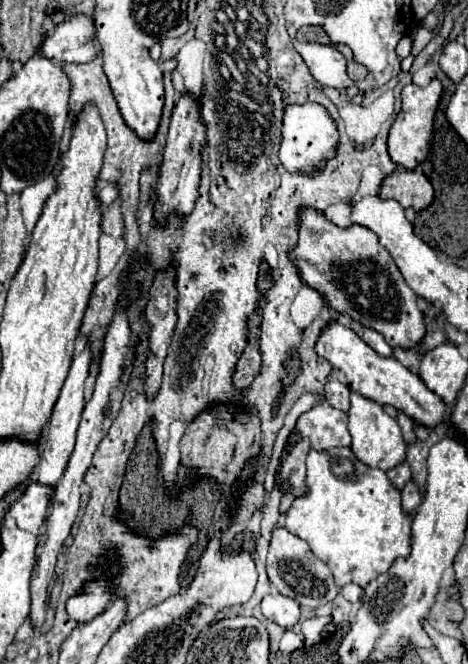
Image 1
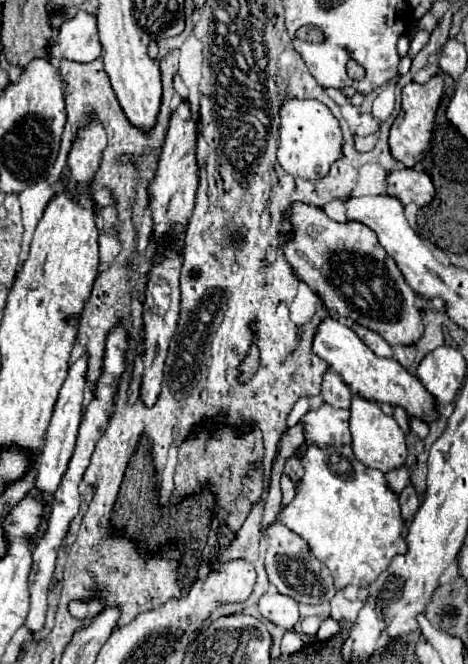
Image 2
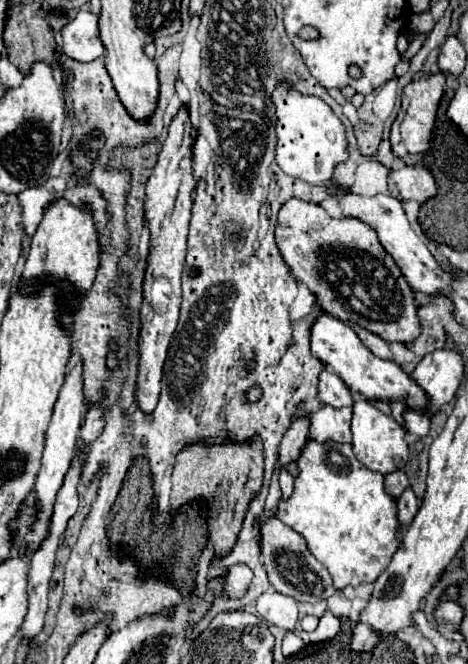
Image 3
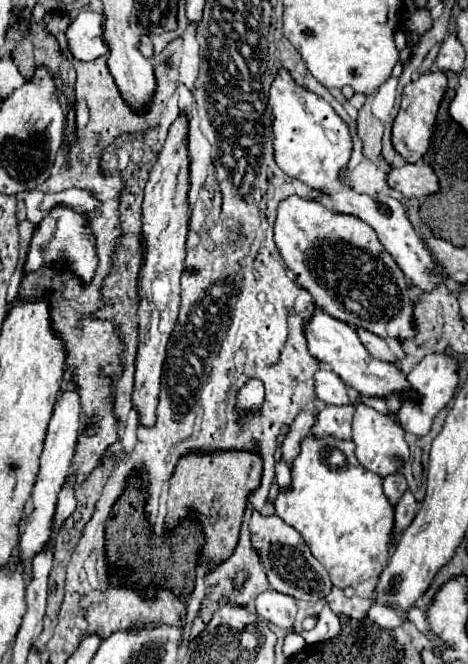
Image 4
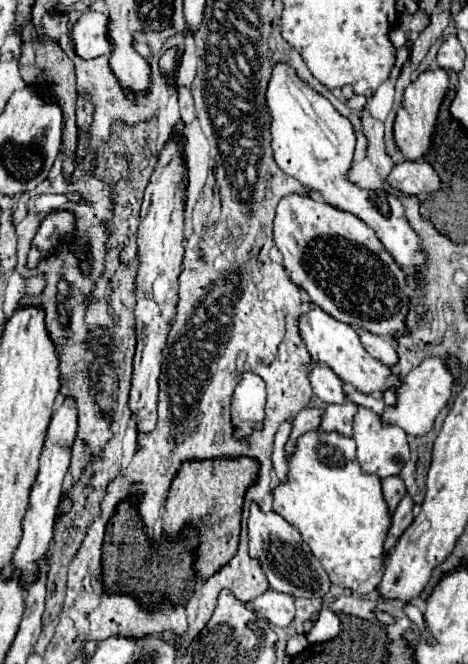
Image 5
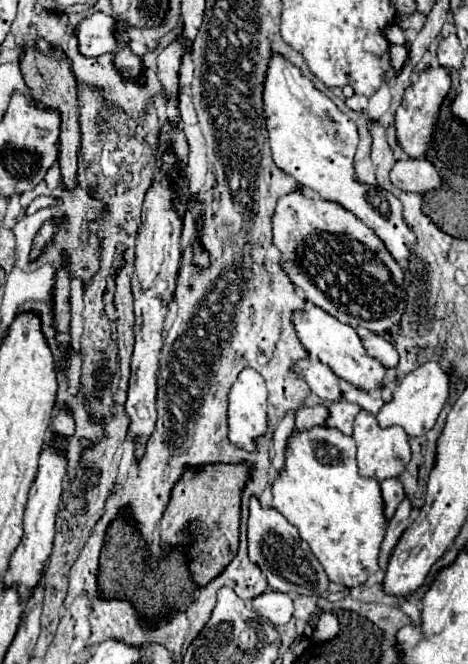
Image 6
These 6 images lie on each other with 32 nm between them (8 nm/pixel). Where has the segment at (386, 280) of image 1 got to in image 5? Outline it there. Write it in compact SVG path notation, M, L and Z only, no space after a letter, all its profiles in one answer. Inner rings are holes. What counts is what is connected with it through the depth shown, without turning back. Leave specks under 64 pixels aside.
M290 194L280 200L274 218L274 242L284 256L284 268L296 286L310 294L312 304L340 322L364 328L378 336L400 336L404 332L404 316L408 316L410 298L406 294L406 274L380 244L376 232L350 212L336 210L308 196Z

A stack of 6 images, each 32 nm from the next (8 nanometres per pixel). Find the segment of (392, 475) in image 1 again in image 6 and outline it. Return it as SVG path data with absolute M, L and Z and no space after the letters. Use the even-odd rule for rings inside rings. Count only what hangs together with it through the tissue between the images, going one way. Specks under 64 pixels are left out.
M398 478L382 482L382 498L386 504L386 518L392 518L396 506L404 500L404 486L400 484Z

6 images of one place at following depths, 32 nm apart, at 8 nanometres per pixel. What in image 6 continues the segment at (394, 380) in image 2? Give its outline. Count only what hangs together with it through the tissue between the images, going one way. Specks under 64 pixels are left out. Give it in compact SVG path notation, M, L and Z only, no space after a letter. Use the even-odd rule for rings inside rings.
M306 304L306 310L298 312L292 318L292 322L294 322L296 334L298 334L300 342L304 344L304 348L308 350L308 354L312 358L318 358L322 364L330 366L334 370L334 374L338 374L340 378L344 378L346 382L350 382L352 386L356 386L358 390L364 390L364 392L384 388L386 368L376 358L366 354L366 350L352 326L342 324L340 320L336 320L334 316L330 316L328 312L324 312L322 308L318 308L314 304Z

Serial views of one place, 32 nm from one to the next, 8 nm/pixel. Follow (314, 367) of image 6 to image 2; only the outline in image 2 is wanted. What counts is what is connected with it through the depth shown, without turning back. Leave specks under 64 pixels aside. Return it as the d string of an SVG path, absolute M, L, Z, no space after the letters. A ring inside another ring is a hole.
M328 372L324 376L322 382L322 398L324 402L328 402L334 408L350 408L350 400L352 400L352 392L350 388L340 380L338 374Z

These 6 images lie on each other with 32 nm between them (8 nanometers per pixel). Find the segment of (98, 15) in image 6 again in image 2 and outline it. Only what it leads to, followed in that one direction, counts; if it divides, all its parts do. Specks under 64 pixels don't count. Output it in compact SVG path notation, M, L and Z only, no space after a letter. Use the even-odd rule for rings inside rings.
M78 12L74 18L66 20L58 34L48 42L48 58L52 60L74 60L92 62L102 54L98 42L96 18L86 12Z

